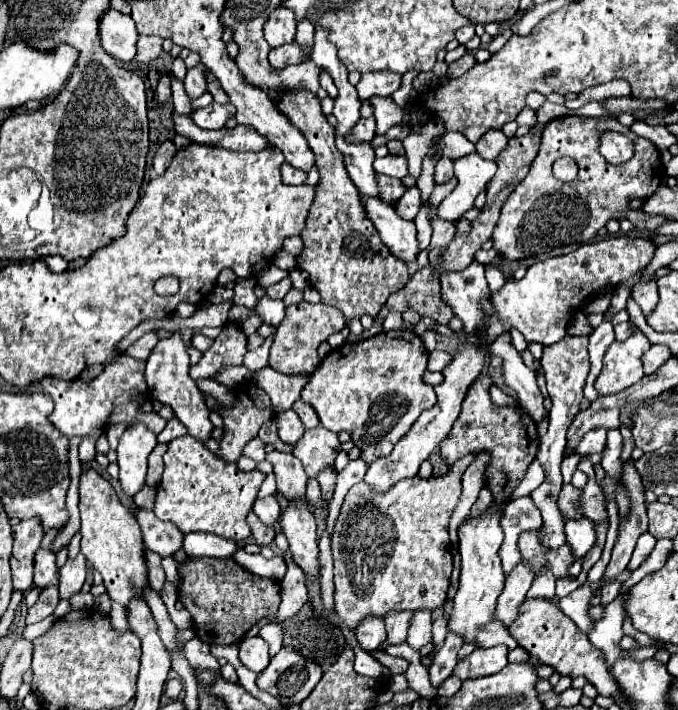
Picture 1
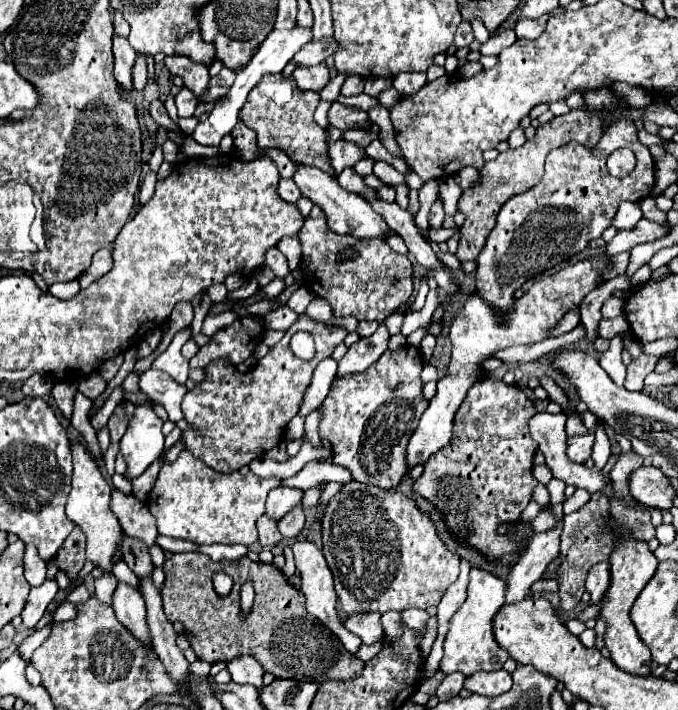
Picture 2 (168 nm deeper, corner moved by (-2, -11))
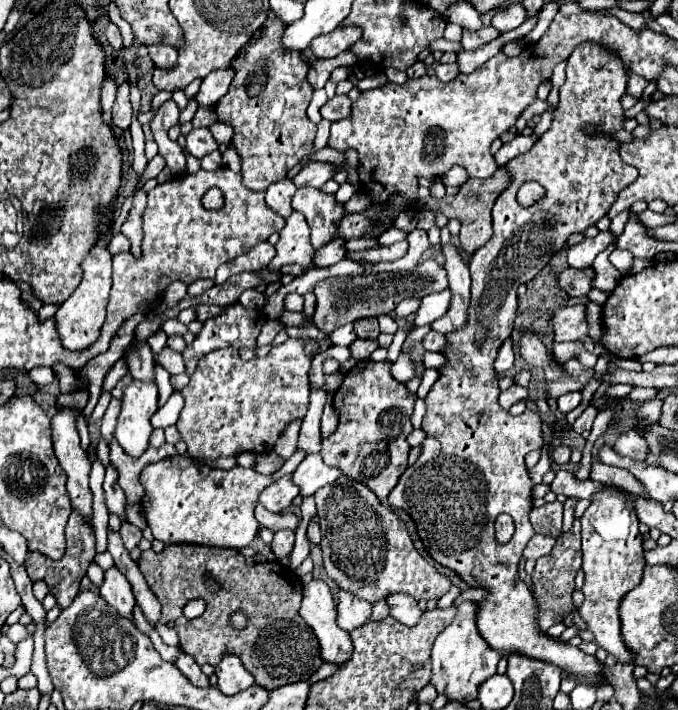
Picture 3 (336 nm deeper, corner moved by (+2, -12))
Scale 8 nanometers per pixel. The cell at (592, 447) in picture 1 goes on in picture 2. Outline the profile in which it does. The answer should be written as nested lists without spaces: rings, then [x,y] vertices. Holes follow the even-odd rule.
[[[575,435],[575,437],[567,437],[567,457],[571,461],[583,463],[585,459],[591,457],[591,447],[593,447],[593,435]]]

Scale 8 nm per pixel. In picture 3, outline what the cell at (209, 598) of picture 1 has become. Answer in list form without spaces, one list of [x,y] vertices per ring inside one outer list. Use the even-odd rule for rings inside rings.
[[[171,544],[159,554],[147,550],[141,554],[139,568],[161,602],[161,624],[175,624],[181,650],[199,666],[217,666],[225,654],[235,654],[255,676],[259,686],[273,690],[293,682],[309,682],[315,670],[323,664],[319,640],[299,616],[303,582],[289,568],[277,562],[257,562],[247,566],[245,558],[235,548],[211,548],[197,544]],[[203,572],[211,572],[221,582],[221,592],[207,592],[201,580]],[[191,598],[203,598],[207,602],[207,610],[195,620],[185,620],[183,606]],[[237,610],[243,610],[249,618],[245,630],[229,626],[229,616]],[[267,626],[269,638],[263,638]]]

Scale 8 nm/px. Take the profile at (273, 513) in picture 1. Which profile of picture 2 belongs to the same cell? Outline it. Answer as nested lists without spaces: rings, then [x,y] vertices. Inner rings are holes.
[[[291,487],[271,489],[269,497],[267,497],[267,511],[265,511],[265,515],[269,515],[271,519],[279,521],[297,503],[301,503],[301,497],[303,497],[303,491],[297,491],[297,489],[291,489]]]

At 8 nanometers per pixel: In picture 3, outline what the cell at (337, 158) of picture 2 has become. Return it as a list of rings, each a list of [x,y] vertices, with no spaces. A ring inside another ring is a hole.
[[[311,162],[309,166],[305,166],[295,178],[295,186],[323,186],[327,180],[331,180],[335,176],[335,166],[329,162]]]

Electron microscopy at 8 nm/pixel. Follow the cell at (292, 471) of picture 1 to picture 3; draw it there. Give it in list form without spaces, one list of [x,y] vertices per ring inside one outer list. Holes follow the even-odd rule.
[[[285,528],[275,532],[275,540],[271,544],[271,550],[275,554],[275,560],[279,560],[281,556],[287,556],[293,550],[293,542],[295,542],[295,532]]]

